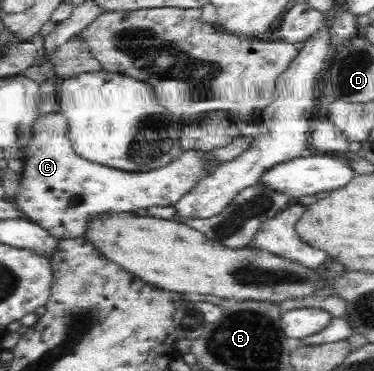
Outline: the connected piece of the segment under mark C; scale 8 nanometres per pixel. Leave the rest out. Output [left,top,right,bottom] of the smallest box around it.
[16,113,213,239]

